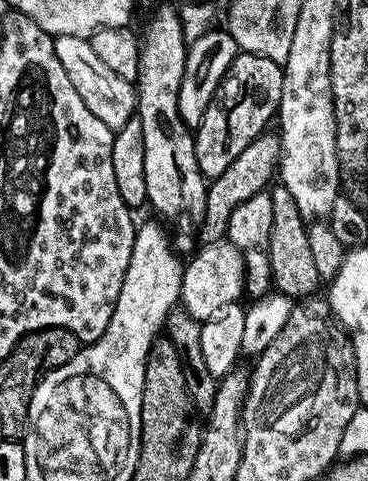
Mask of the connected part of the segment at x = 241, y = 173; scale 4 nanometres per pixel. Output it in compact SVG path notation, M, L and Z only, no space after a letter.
M278 134L258 135L252 143L245 145L245 149L241 149L237 161L233 161L233 165L229 165L229 169L225 169L225 173L210 180L205 197L205 217L201 221L197 236L200 244L215 243L218 239L224 238L229 225L229 213L233 213L233 209L237 209L237 205L249 201L249 197L268 190L269 184L272 182L270 179L274 180L279 170L279 158L282 152Z

